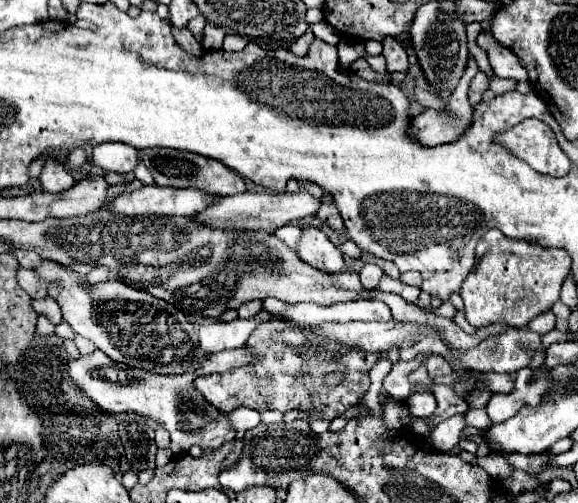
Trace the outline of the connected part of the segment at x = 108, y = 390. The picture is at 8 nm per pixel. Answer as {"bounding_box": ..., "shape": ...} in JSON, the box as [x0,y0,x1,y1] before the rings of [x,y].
{"bounding_box":[67,346,255,454],"shape":[[[245,346],[209,354],[209,360],[205,362],[205,366],[195,372],[179,374],[179,376],[161,376],[161,374],[153,374],[145,370],[125,368],[125,364],[113,362],[101,350],[95,350],[89,356],[67,360],[67,370],[69,370],[71,382],[81,390],[81,394],[93,400],[107,414],[139,412],[153,418],[155,422],[165,424],[165,428],[171,434],[171,450],[175,454],[183,454],[193,444],[201,448],[219,448],[223,442],[229,442],[235,438],[235,430],[229,426],[227,416],[217,412],[199,392],[193,390],[193,378],[211,374],[217,370],[239,368],[239,364],[255,364],[255,358],[251,356],[251,352],[247,352]]]}

